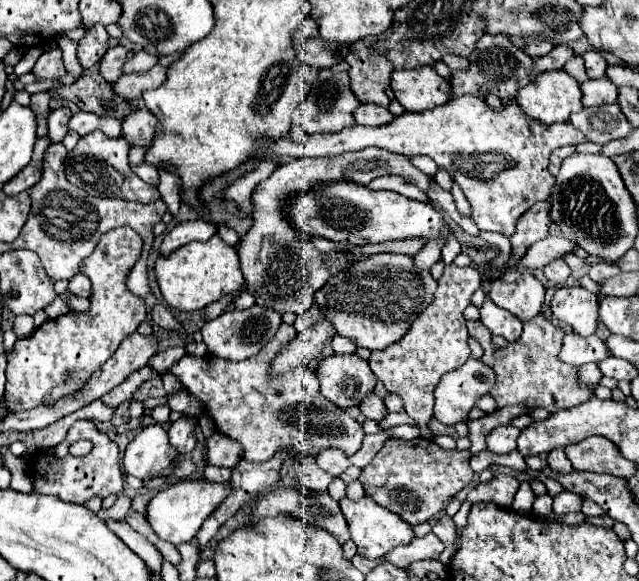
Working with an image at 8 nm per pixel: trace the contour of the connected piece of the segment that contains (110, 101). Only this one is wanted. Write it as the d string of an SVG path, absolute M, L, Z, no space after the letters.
M98 72L84 74L80 80L76 80L70 86L52 88L50 94L66 98L74 102L80 110L92 112L96 116L110 116L110 118L124 120L128 114L138 110L136 102L118 96L112 90L112 82L104 80Z

